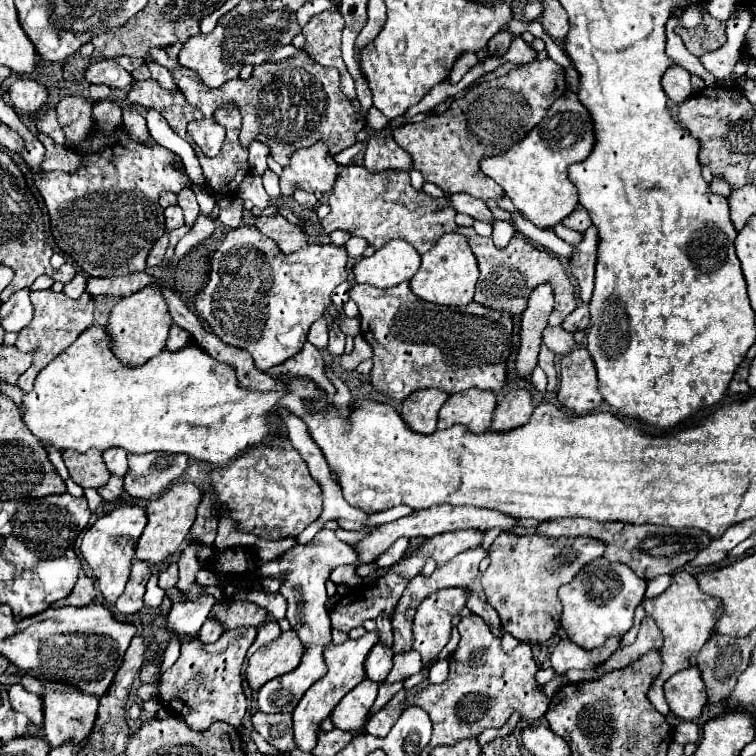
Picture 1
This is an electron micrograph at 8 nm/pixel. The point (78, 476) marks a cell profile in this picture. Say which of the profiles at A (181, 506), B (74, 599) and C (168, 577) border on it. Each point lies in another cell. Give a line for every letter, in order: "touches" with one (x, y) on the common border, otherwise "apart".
A: apart
B: apart
C: apart

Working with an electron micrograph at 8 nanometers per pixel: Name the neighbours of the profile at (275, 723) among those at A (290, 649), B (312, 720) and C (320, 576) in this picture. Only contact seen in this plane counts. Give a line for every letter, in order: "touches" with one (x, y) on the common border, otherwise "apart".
A: apart
B: touches (293, 731)
C: touches (274, 713)

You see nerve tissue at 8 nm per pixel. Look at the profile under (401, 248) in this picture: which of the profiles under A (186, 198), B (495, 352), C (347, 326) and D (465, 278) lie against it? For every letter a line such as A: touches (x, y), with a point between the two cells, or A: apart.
A: apart
B: touches (381, 288)
C: apart
D: touches (417, 270)

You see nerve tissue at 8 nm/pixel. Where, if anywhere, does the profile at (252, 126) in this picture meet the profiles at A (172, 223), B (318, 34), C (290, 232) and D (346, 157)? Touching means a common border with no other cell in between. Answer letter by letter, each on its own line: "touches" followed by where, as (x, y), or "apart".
A: apart
B: touches (319, 62)
C: apart
D: touches (345, 148)

